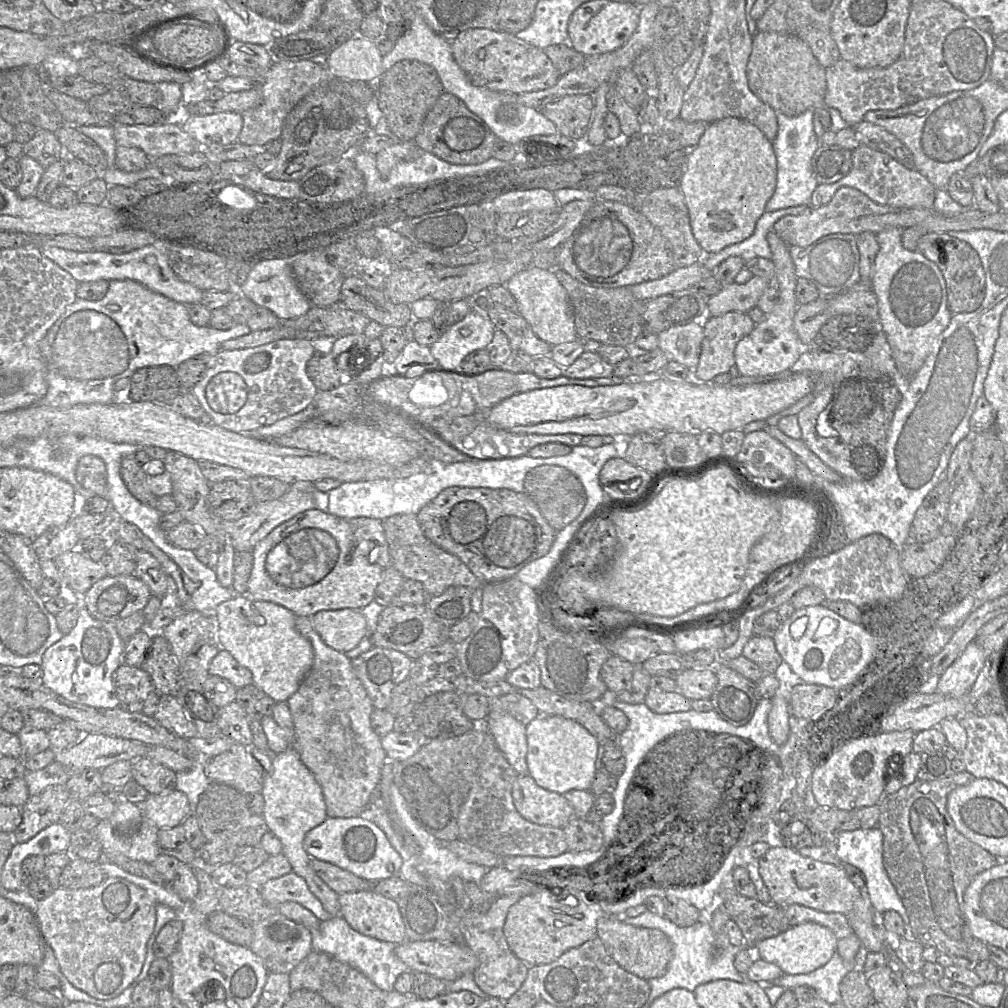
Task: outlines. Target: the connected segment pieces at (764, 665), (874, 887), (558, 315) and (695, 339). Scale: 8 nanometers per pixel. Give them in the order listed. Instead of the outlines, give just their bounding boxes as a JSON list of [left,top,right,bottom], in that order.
[[742,635,782,674],[835,827,909,935],[505,268,578,346],[658,321,703,370]]

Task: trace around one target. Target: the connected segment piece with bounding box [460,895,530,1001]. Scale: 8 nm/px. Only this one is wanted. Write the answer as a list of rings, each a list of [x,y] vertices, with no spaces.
[[[518,895],[496,897],[486,912],[479,912],[472,908],[464,911],[460,910],[464,944],[479,959],[479,965],[473,971],[473,979],[489,997],[495,997],[503,1001],[509,999],[519,990],[530,968],[513,954],[503,932],[508,911],[520,898]]]

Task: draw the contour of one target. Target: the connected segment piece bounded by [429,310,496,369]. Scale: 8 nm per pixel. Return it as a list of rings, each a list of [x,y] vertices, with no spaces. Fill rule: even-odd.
[[[470,310],[461,321],[452,324],[440,333],[438,340],[429,348],[438,361],[440,368],[457,369],[466,358],[474,355],[479,350],[486,349],[493,339],[495,330],[496,328],[489,318],[484,318],[475,311]]]

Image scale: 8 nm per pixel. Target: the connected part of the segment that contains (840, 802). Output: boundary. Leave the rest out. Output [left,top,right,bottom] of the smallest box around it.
[811,730,916,811]

